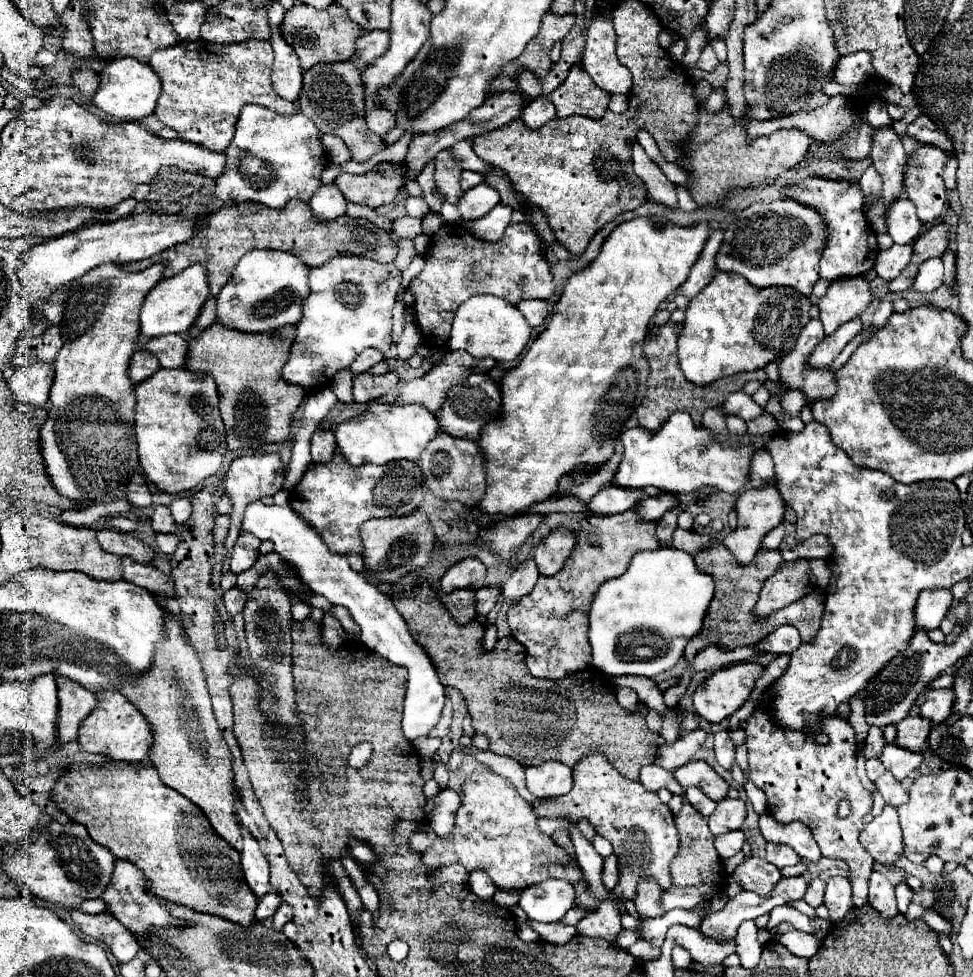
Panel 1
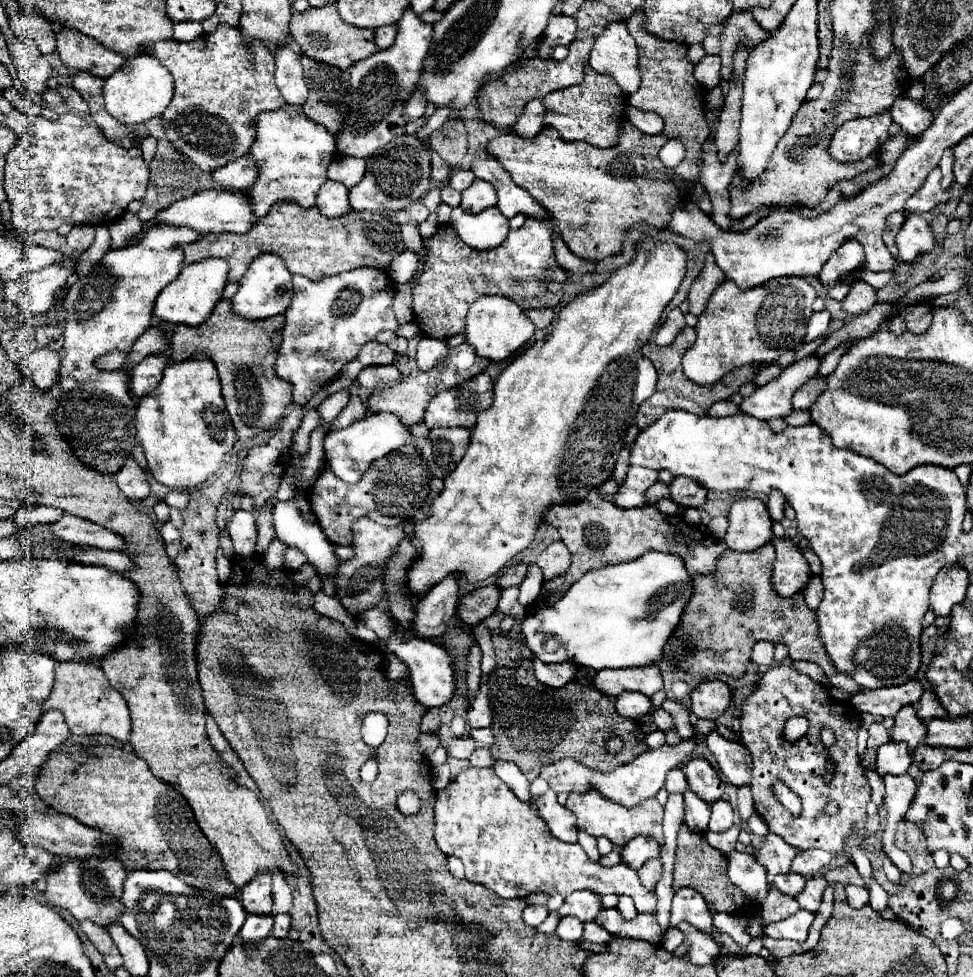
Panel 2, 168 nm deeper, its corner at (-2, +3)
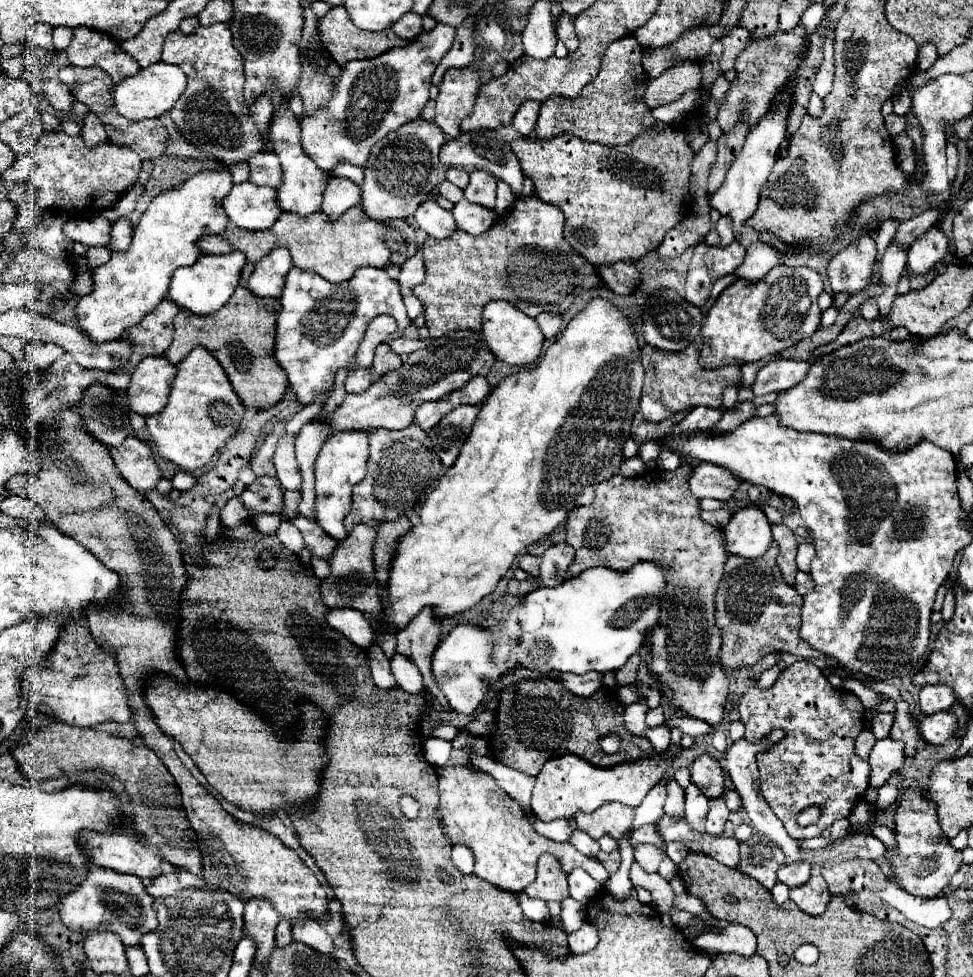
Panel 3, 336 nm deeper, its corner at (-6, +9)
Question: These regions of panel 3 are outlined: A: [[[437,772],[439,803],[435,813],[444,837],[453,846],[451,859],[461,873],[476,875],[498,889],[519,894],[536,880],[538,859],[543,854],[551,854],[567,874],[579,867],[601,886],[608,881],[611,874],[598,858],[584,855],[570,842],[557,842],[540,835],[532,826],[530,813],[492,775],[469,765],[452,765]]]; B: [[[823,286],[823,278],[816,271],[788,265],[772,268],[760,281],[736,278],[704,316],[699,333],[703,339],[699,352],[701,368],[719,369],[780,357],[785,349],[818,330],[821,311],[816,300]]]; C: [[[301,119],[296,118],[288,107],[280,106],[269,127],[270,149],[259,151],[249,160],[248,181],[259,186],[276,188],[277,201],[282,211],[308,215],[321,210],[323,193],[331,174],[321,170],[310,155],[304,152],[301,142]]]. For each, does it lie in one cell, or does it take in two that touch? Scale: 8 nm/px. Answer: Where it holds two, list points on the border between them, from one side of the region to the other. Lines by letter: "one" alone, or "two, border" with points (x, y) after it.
A: two, border (452, 845), (463, 844), (471, 851), (474, 860), (473, 873)
B: one
C: two, border (269, 149), (276, 155), (281, 166), (280, 185), (276, 188)

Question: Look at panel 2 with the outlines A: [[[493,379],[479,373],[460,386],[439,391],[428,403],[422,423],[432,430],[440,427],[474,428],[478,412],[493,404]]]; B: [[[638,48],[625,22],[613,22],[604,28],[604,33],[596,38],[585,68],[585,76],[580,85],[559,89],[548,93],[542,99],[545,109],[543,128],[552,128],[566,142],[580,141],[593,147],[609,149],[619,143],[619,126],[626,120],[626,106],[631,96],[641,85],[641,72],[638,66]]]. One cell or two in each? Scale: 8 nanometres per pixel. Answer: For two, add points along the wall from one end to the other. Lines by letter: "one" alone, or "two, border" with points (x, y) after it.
A: one
B: two, border (588, 64), (599, 72), (609, 73), (615, 82), (629, 95)

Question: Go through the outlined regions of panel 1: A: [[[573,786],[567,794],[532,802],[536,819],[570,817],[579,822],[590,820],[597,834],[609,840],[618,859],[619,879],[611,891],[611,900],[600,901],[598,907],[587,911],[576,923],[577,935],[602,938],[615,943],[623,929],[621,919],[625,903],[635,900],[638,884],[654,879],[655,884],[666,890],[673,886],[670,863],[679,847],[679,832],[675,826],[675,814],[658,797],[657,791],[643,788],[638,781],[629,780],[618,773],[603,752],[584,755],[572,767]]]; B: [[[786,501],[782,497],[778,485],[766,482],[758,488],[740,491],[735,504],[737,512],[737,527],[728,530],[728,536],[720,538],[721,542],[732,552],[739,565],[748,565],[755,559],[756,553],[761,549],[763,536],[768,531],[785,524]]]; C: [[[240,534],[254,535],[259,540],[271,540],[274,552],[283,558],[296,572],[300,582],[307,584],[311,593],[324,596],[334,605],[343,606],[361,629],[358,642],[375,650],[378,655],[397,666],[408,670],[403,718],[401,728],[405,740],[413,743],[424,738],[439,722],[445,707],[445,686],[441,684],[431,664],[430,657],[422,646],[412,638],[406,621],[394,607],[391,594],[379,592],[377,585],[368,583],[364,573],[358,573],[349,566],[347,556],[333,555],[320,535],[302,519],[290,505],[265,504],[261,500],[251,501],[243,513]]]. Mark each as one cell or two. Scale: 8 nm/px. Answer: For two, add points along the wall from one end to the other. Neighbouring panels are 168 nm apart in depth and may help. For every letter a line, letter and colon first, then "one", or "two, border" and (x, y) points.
A: one
B: one
C: one

